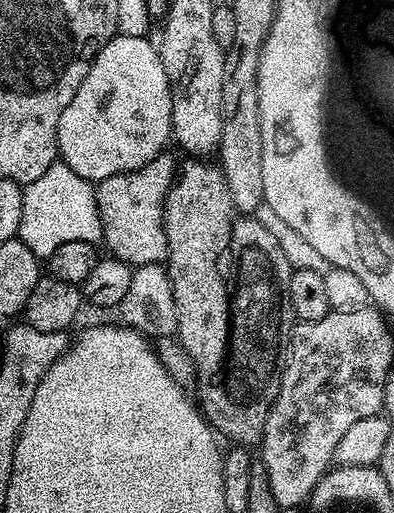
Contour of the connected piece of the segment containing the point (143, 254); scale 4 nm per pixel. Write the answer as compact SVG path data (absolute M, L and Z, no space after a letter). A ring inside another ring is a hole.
M162 154L133 172L120 172L96 185L97 213L101 219L103 244L124 264L160 264L168 261L165 233L165 199L179 171L178 161Z

